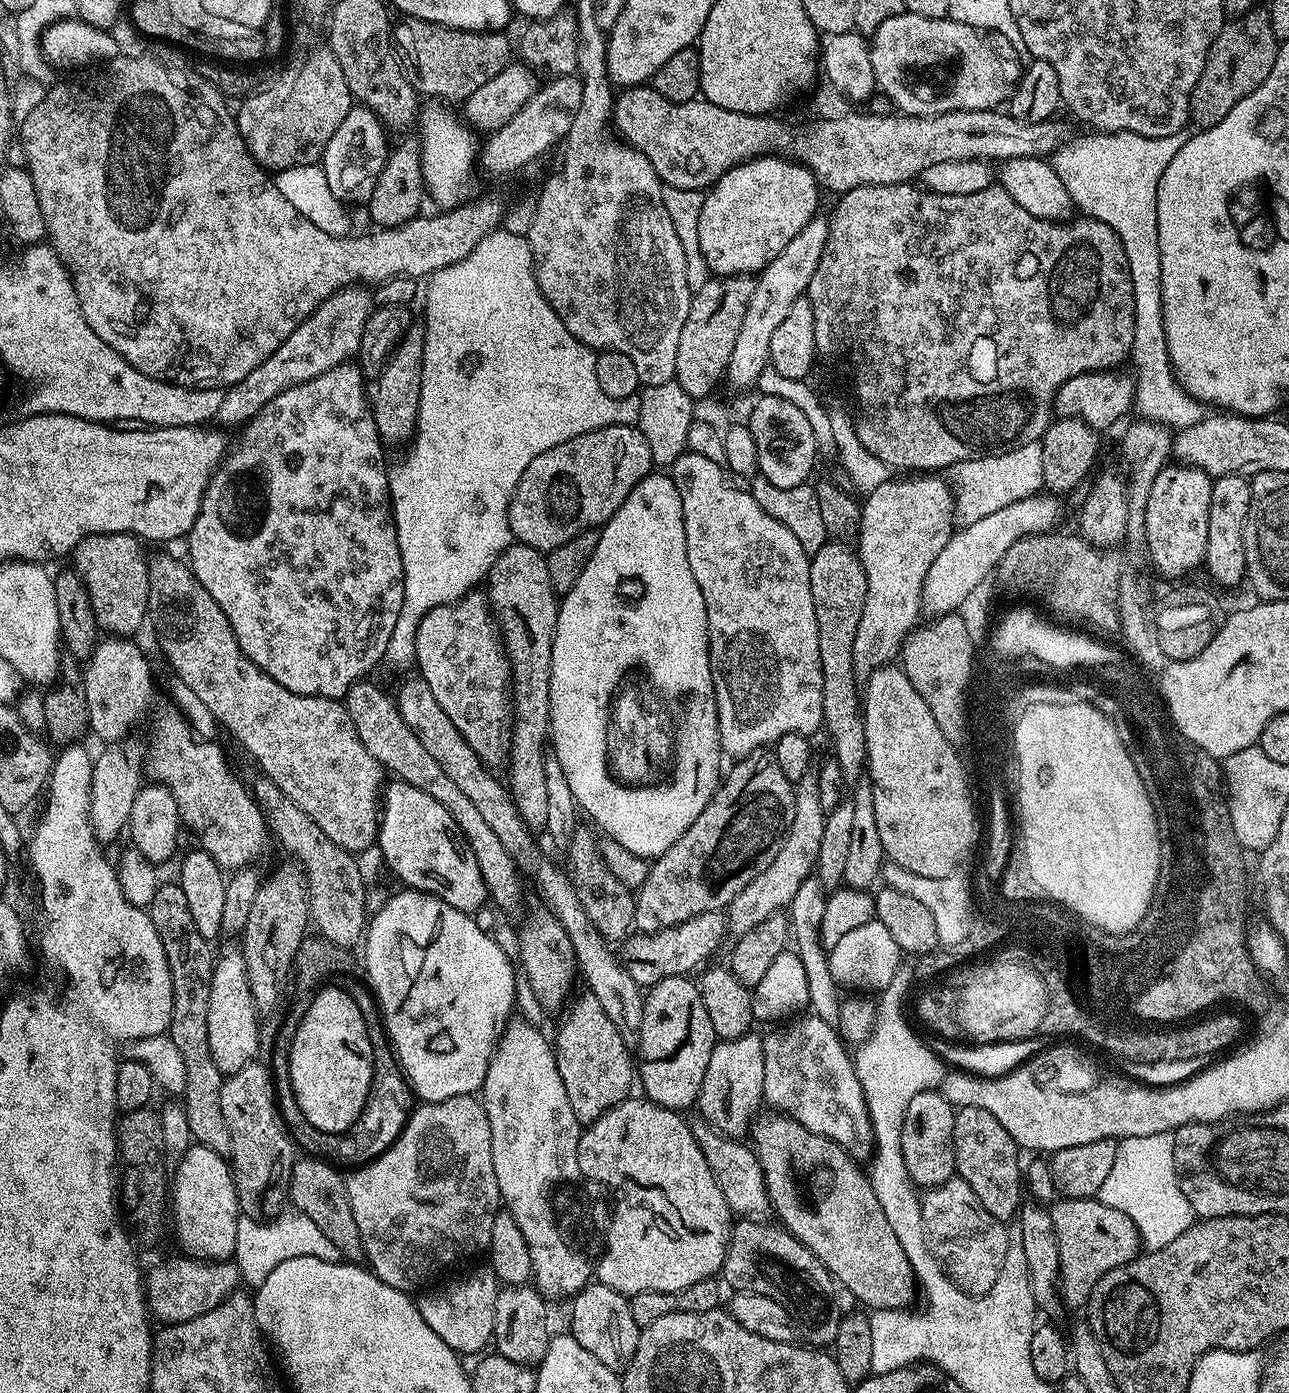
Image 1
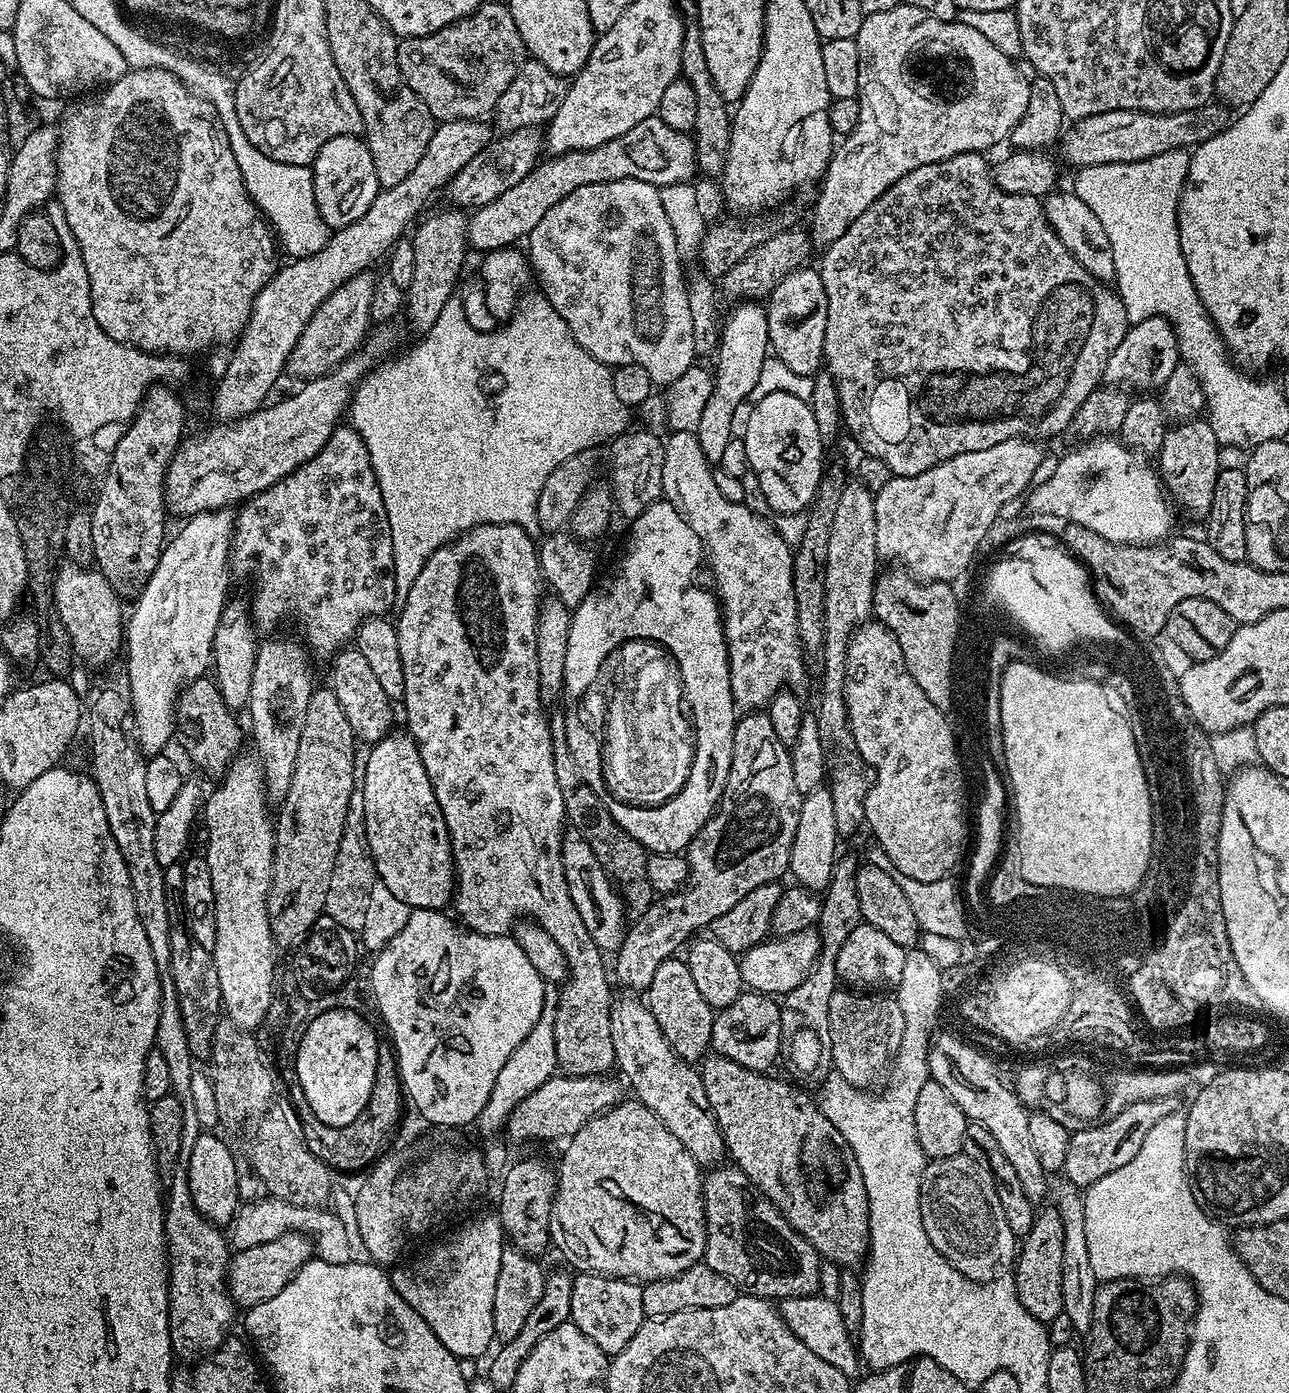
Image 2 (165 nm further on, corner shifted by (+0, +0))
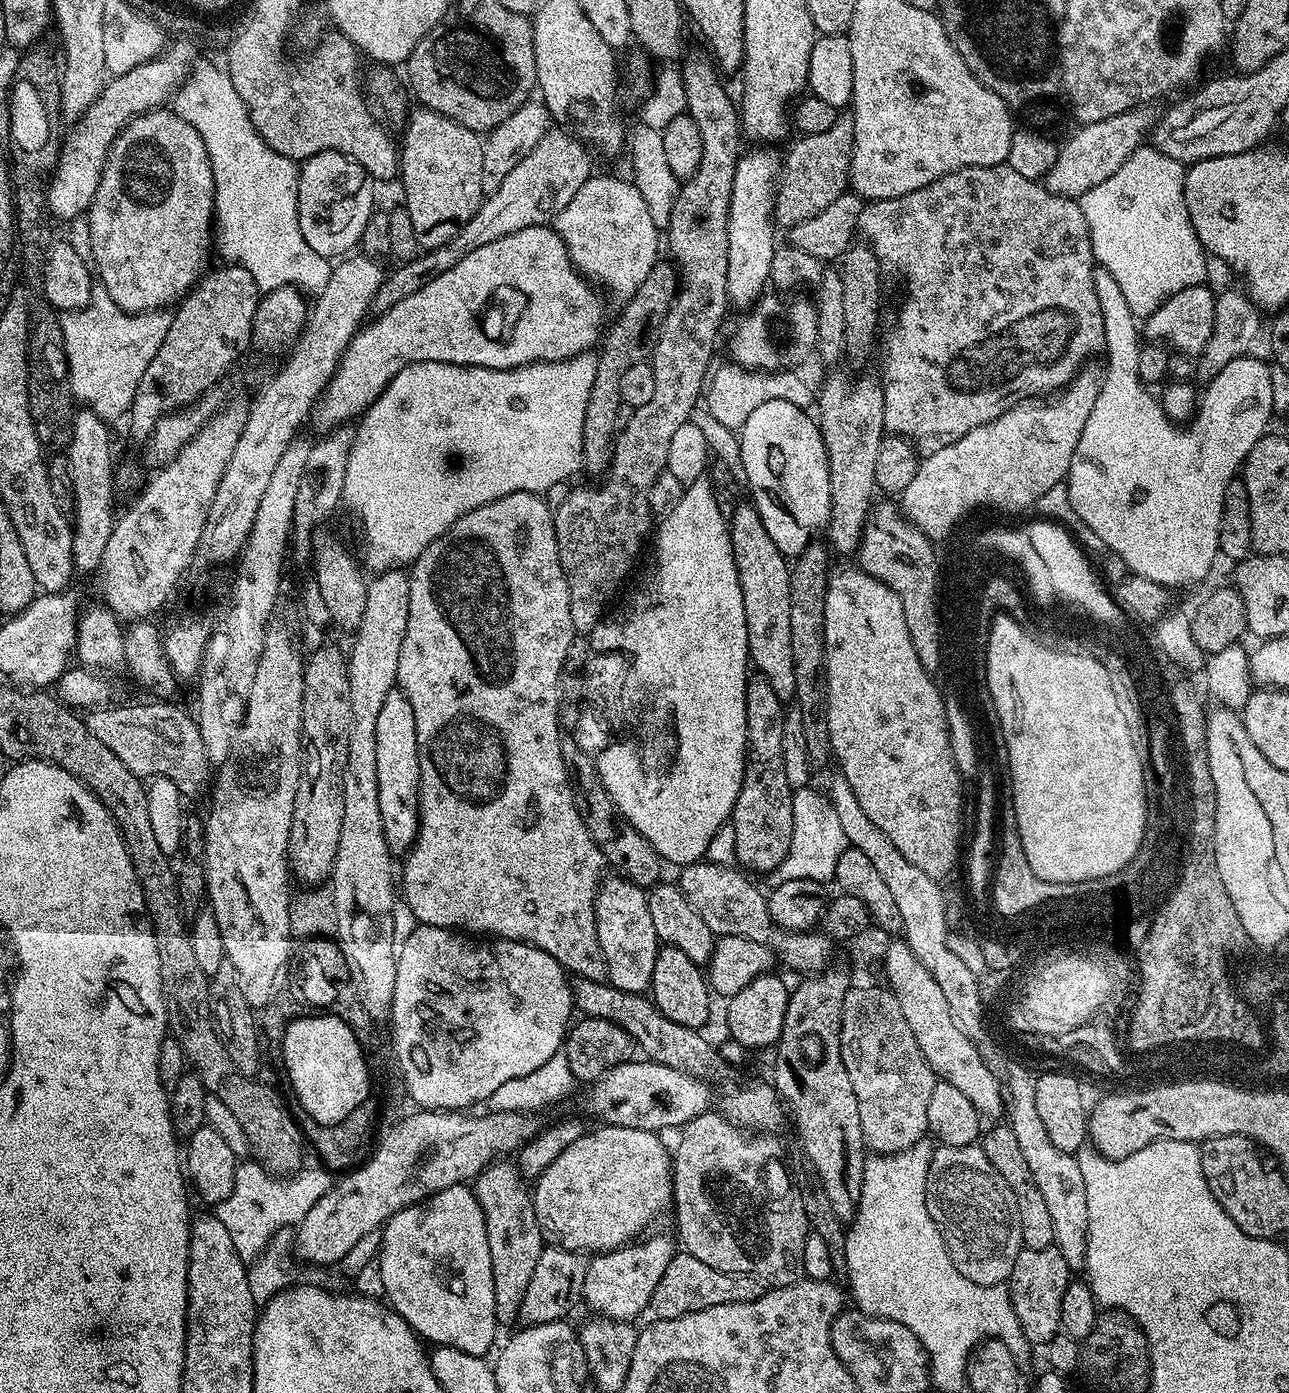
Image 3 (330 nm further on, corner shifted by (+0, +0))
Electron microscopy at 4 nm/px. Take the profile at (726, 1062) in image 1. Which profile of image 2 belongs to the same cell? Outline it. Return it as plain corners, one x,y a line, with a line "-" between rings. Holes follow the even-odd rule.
745,990
730,1006
719,1009
712,1021
711,1051
718,1056
746,1066
746,1070
767,1073
772,1063
780,1060
780,1039
782,1022
780,1021
780,1004
773,997
763,992

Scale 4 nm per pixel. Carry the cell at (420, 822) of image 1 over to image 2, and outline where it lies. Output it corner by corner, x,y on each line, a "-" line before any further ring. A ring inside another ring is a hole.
389,734
367,749
368,757
362,760
362,789
365,798
365,838
369,854
376,866
379,883
402,898
409,909
435,908
444,910
453,903
456,891
456,864
452,861
450,834
446,830
446,818
434,798
434,786
426,774
426,766
420,761
420,751
415,740
407,734

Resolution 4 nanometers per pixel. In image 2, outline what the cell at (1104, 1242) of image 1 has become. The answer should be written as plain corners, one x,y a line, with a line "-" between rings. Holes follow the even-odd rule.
1044,1206
1037,1211
1036,1220
1028,1235
1023,1237
1014,1261
1014,1279
1020,1307
1041,1325
1051,1324
1064,1310
1062,1302
1062,1218
1055,1206

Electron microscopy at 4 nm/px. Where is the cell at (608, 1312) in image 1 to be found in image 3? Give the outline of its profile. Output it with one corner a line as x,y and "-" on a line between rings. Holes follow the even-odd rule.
649,1235
643,1242
625,1244
613,1252
601,1252
588,1260
586,1282
584,1283
583,1303
597,1317
606,1320
635,1321
635,1316
649,1311
654,1294
654,1286
662,1278
666,1266
670,1266
672,1257
678,1248
668,1236

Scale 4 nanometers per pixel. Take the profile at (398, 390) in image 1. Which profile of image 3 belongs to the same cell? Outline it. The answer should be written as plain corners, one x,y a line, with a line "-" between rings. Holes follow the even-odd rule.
416,106
409,111
403,125
404,144
399,149
400,170
399,183
404,183
404,200
402,206
410,214
414,225
414,234
418,237
421,249
431,250
450,242
474,218
480,205
486,199
482,190
482,158
484,157
484,140
466,126
438,114
423,106

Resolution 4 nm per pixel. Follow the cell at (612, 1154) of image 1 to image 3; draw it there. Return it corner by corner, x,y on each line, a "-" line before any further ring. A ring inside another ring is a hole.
596,1126
596,1129
594,1129
593,1132
592,1129
585,1131
582,1138
570,1142
570,1146
566,1146
566,1150
562,1150
562,1154
558,1154
558,1158
554,1158
554,1162
550,1162
550,1166
546,1166
546,1170
542,1170
542,1174
535,1177
534,1187
531,1189
534,1214
538,1218
540,1233
544,1236
545,1241
547,1241
549,1245
558,1248
569,1248
571,1252
579,1252
581,1254
599,1254
601,1252
613,1252
615,1248
622,1248
625,1244
631,1244
637,1238
643,1237
645,1233
649,1231
647,1228
650,1227
651,1224
667,1210
667,1208
669,1211
669,1209
673,1207
672,1157
670,1155
669,1145
667,1148
667,1146
660,1140
663,1139
661,1139
657,1133
647,1132
646,1130

